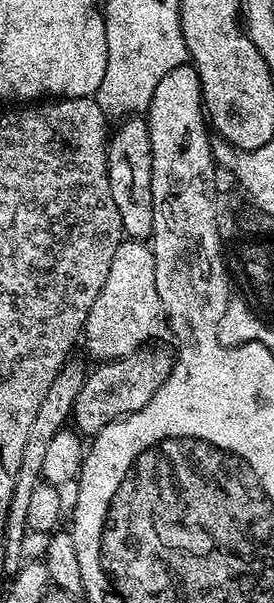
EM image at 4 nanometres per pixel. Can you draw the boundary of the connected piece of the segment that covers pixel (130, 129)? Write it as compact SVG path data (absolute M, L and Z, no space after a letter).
M128 116L121 122L118 130L111 132L106 147L106 166L108 167L108 191L116 202L116 211L120 211L120 223L123 234L130 239L152 238L152 143L150 128L146 126L145 116Z

